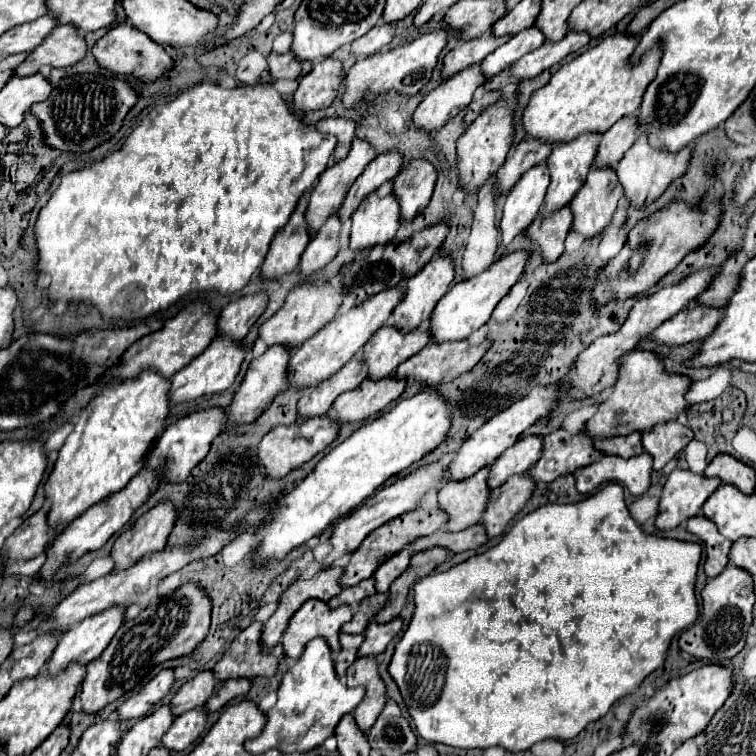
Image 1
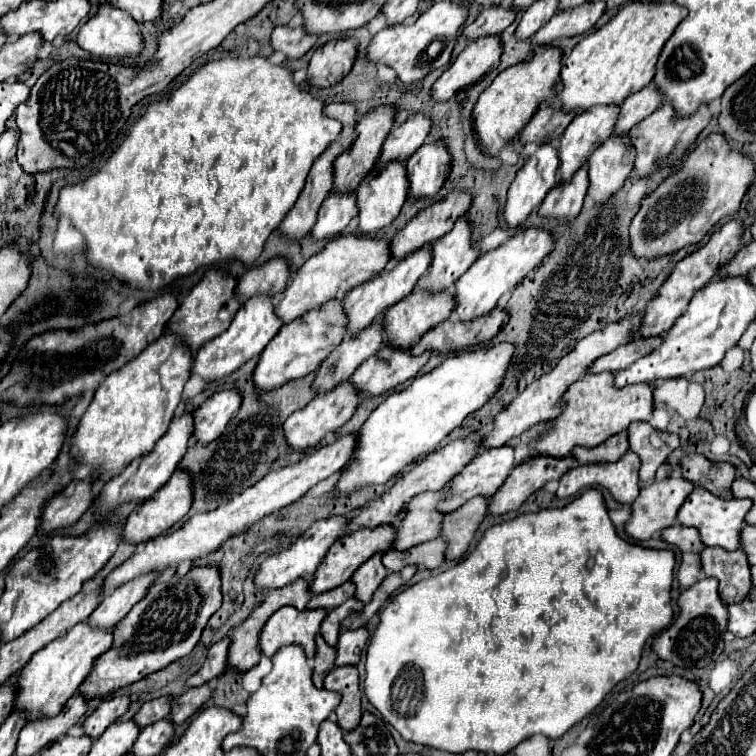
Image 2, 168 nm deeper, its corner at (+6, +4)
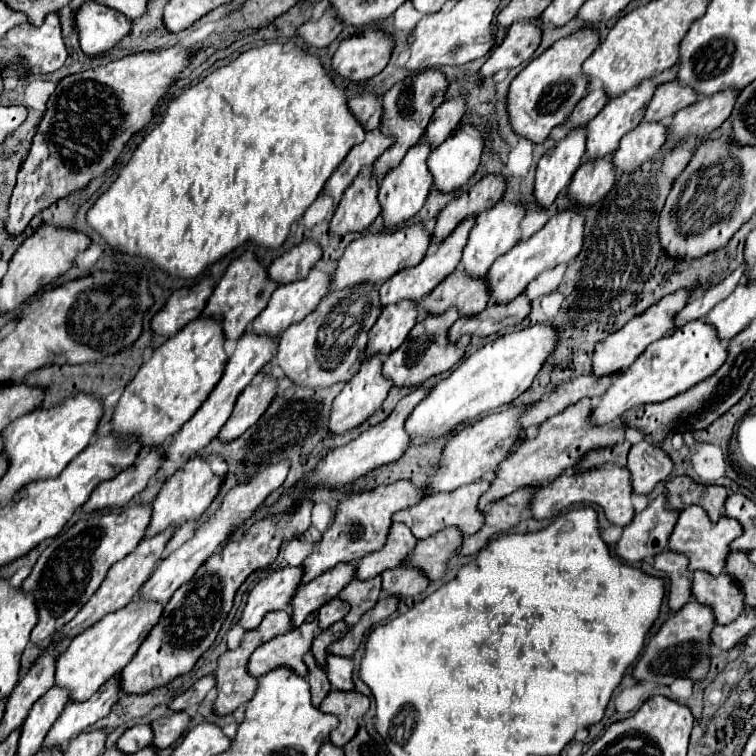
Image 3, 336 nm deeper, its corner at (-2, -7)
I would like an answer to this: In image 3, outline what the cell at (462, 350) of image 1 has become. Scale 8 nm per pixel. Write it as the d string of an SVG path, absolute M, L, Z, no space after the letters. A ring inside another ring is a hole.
M521 293L513 303L489 303L485 311L471 315L471 317L459 317L453 327L449 329L449 339L457 341L461 335L477 335L477 337L487 337L493 333L499 333L507 327L519 325L531 311L531 301L527 299L525 293Z

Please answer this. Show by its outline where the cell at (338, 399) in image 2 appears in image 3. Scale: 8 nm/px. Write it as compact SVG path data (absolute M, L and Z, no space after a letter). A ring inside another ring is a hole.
M373 355L373 357L365 359L361 363L361 369L357 371L357 375L335 397L335 401L333 401L333 413L331 413L331 423L329 423L329 429L333 433L345 433L345 431L351 431L351 429L359 427L385 401L385 397L387 397L387 393L389 393L389 389L393 385L389 383L389 379L383 377L381 367L383 367L383 359L379 355Z

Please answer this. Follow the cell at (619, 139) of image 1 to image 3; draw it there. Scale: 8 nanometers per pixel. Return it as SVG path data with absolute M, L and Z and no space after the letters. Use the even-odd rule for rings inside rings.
M669 81L657 87L653 101L647 107L645 121L665 121L667 117L675 115L683 107L695 103L699 99L697 91L691 87L679 85L679 81Z

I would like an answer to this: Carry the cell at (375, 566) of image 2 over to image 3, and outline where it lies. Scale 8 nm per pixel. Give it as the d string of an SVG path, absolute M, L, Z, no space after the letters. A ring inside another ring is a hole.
M373 577L373 579L367 579L367 581L353 579L337 595L339 599L343 599L343 601L347 601L351 605L351 609L345 615L343 621L347 625L355 625L365 611L369 611L371 607L375 607L379 593L381 593L381 579L379 577Z

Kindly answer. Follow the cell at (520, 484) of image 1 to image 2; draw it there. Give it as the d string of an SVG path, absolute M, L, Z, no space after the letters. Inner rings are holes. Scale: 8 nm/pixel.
M475 496L473 500L465 502L461 508L445 516L443 536L449 540L449 548L447 548L449 560L461 558L467 552L479 524L487 516L487 508L489 508L489 498Z

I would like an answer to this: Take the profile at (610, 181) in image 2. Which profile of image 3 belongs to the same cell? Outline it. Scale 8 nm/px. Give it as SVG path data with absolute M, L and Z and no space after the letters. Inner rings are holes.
M643 121L633 131L623 135L621 145L615 151L613 159L615 169L627 173L635 171L637 167L641 167L641 163L653 159L653 155L661 149L665 139L667 139L667 125L663 125L661 121L657 123Z

